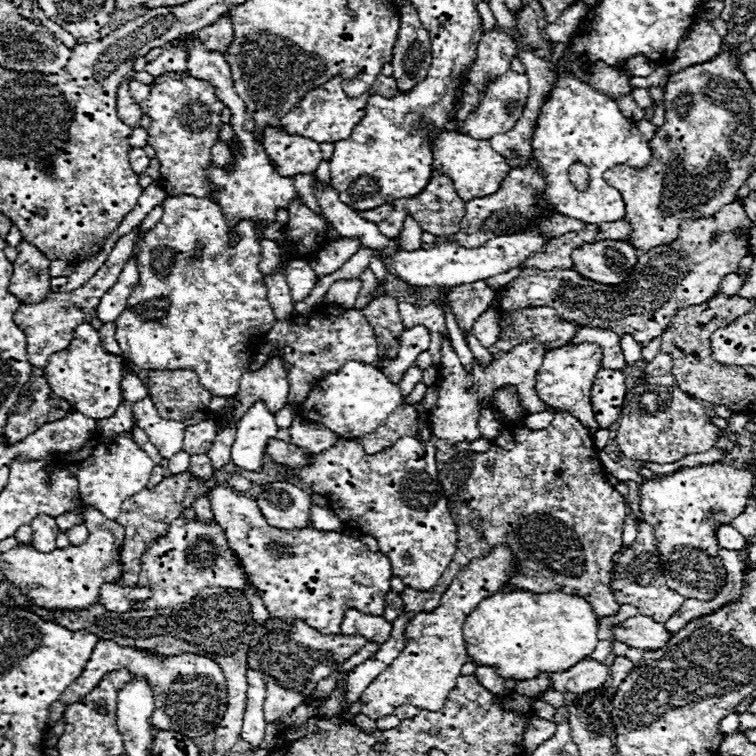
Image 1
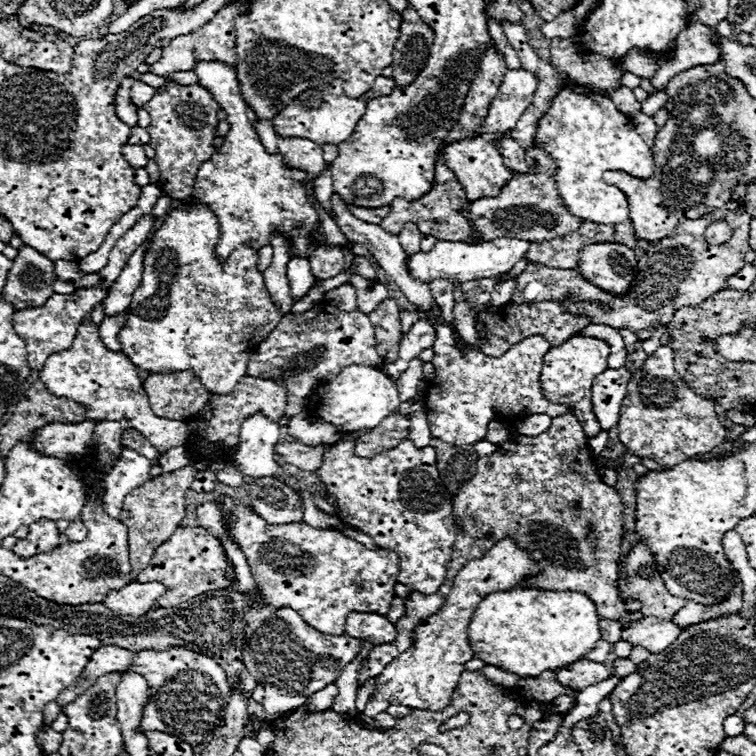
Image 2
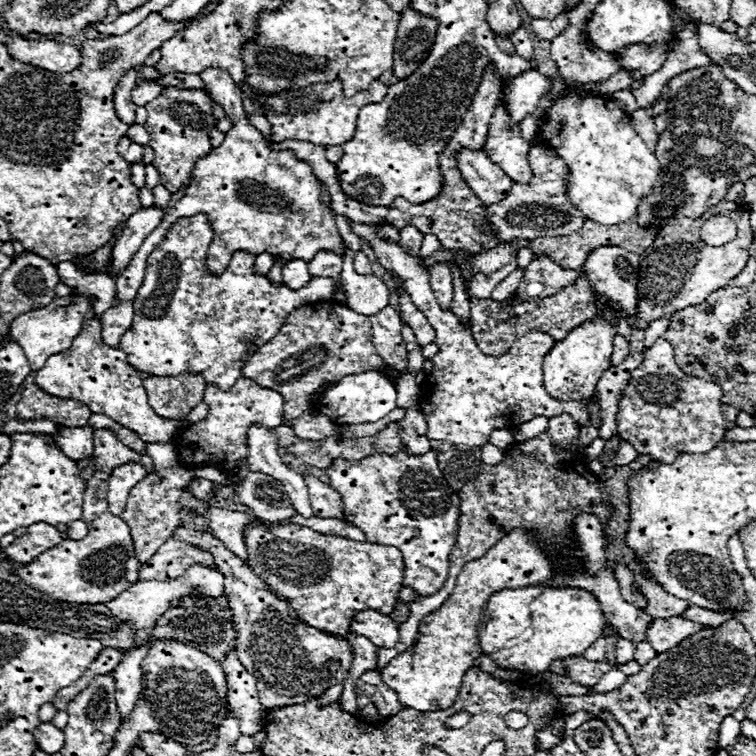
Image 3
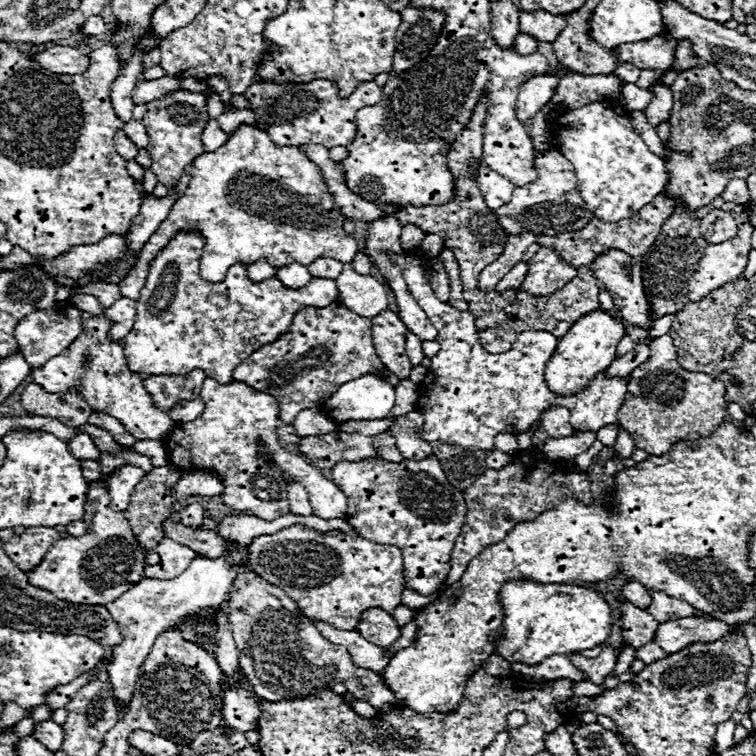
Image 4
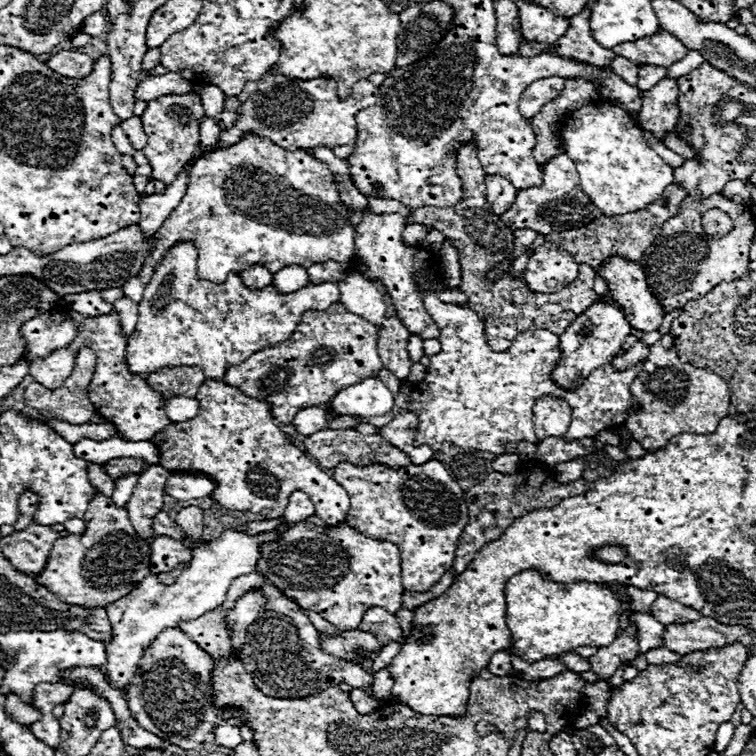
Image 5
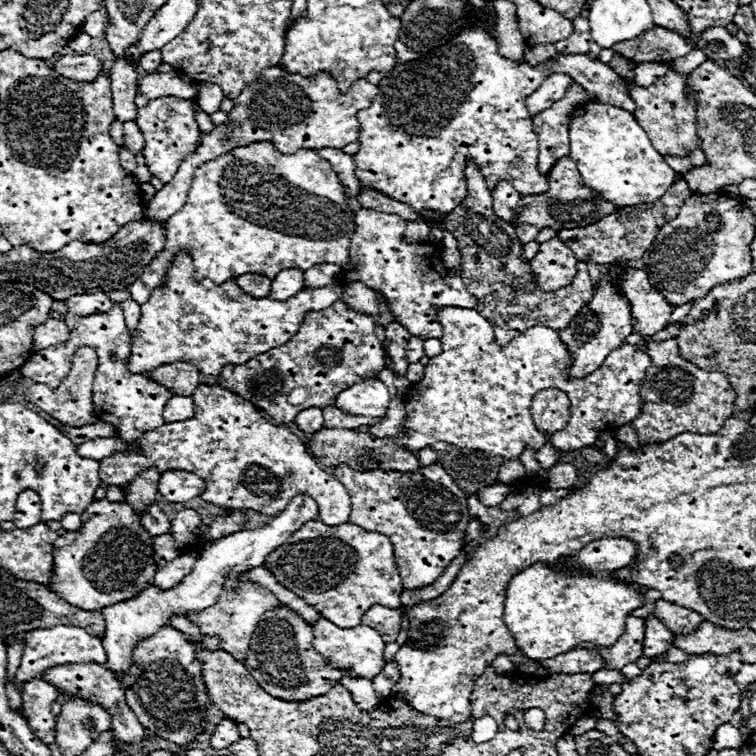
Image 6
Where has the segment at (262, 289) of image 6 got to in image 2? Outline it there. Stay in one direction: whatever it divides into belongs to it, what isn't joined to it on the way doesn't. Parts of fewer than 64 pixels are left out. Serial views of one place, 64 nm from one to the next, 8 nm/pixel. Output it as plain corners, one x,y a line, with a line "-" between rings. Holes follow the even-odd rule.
268,244
268,246
264,246
264,248
258,252
258,264
256,264
256,268
258,268
260,272
264,272
264,270
270,266
270,262
272,262
272,246

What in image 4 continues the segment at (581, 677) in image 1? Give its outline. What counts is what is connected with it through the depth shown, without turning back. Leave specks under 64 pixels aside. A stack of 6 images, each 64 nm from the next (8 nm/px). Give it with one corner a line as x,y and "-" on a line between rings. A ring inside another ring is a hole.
604,644
600,656
596,656
596,658
586,658
586,656
580,656
580,654
570,654
570,662
572,662
578,670
582,670
582,672
588,674
588,682
602,684
604,678
606,678
608,674
612,674
620,650
622,650
622,646
620,646
620,648
612,648
612,646

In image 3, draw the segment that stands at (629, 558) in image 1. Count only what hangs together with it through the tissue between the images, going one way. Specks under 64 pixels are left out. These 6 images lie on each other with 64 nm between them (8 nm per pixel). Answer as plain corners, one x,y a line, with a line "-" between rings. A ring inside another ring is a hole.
632,562
630,564
630,570
632,574
636,576
636,586
638,590
644,594
644,598
648,600
646,608
648,614
652,614
652,618
670,618
672,614
680,616
686,612
688,608
688,602
676,598
676,596
670,596
668,592
664,592
658,584
654,584
652,580
648,580
646,576
642,576
638,570
636,570
636,564

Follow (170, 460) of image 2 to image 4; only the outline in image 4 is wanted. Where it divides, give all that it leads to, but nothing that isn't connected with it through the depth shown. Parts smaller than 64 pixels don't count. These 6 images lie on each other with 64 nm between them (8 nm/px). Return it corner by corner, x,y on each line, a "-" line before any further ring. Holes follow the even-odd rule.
138,440
136,444
130,446
132,452
136,454
144,454
150,458
152,466
168,466
168,456
166,456
166,448
164,444
158,440
158,442
152,442
152,440

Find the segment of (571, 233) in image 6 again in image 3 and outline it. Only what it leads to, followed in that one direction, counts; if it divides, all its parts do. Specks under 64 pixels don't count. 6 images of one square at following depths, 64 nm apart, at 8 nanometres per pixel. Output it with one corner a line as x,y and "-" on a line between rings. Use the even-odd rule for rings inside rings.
630,218
628,222
620,222
620,226
600,226
598,222
586,222
582,226
582,230
578,230
576,234
568,234
568,236
560,236
560,238
536,238
532,242
532,250
534,254
548,254
556,264
570,268
570,270
580,270
586,262
586,258
590,256
590,252
594,252
600,246
620,246
632,254
644,254
648,250
648,246
652,246
656,238
656,230
654,228
644,228
638,224
638,218

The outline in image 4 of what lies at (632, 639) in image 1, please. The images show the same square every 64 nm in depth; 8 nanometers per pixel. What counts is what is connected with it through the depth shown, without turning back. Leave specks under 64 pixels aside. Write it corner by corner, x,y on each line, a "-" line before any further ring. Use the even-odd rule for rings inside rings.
682,618
662,622
660,630
656,632
656,644
668,654
676,654
688,644
716,642
732,632
734,626
728,626
714,618

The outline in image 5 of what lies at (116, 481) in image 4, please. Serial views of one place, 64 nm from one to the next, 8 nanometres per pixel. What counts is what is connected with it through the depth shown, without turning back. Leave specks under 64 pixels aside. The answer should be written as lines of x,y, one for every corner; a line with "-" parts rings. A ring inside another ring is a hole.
132,474
128,478
120,478
120,482
116,482
116,490
114,490
114,496
112,496
112,502
118,504
118,506
124,506
132,494
132,486
136,484
136,478
138,474

